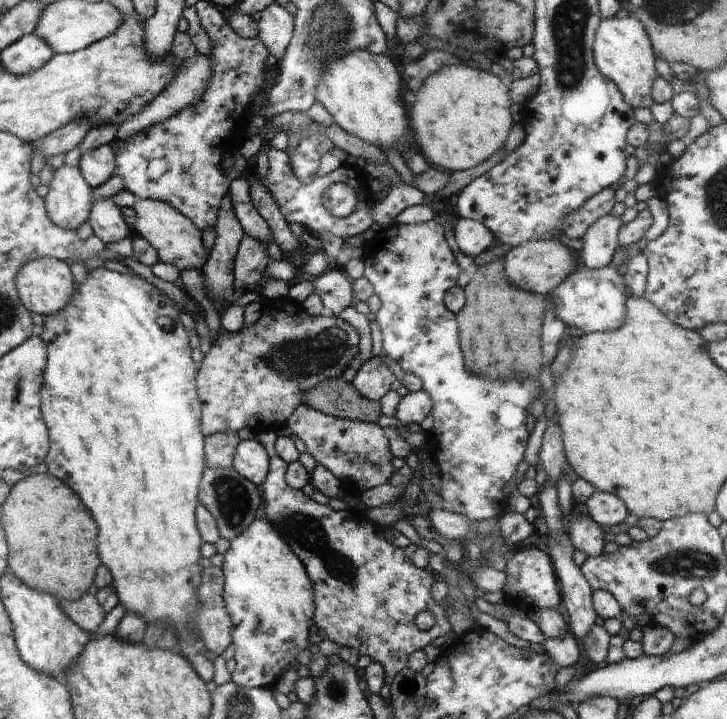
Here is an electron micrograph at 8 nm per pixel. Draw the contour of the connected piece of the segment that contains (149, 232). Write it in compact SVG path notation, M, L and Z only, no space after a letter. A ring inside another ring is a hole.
M138 199L133 209L137 216L134 230L156 250L160 263L174 265L178 271L203 269L209 250L204 249L203 232L198 230L186 216L170 204L153 199Z

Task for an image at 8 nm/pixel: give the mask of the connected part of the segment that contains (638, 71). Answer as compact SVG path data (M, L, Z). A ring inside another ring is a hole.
M634 16L618 19L601 18L593 43L593 60L598 71L618 88L624 101L634 110L653 106L651 91L659 76L655 68L656 55L644 26Z

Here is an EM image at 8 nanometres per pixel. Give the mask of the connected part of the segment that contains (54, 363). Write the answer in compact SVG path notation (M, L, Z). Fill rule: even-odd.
M96 269L89 272L89 276L82 284L75 284L75 292L69 295L69 304L57 314L45 318L44 325L37 328L39 338L46 344L47 360L44 368L41 395L41 412L44 423L49 431L49 452L46 456L48 473L55 478L62 478L62 482L70 482L74 492L94 510L94 518L98 518L98 550L100 560L114 576L114 588L119 604L126 612L140 614L146 622L152 620L170 620L176 626L176 633L182 648L178 648L194 666L202 681L208 682L214 678L214 666L205 656L205 645L199 636L191 629L191 623L197 618L199 599L198 588L201 586L201 576L205 568L200 566L200 546L202 538L196 528L194 510L198 506L198 486L202 480L202 472L207 468L204 462L204 436L200 432L201 401L197 396L195 384L197 369L191 358L191 347L187 331L179 319L178 306L161 293L156 286L152 286L140 277L130 277L110 269Z

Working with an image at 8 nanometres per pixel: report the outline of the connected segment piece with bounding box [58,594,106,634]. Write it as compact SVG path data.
M86 594L86 598L76 601L59 600L58 606L78 627L90 634L93 634L105 620L106 614L92 594Z

